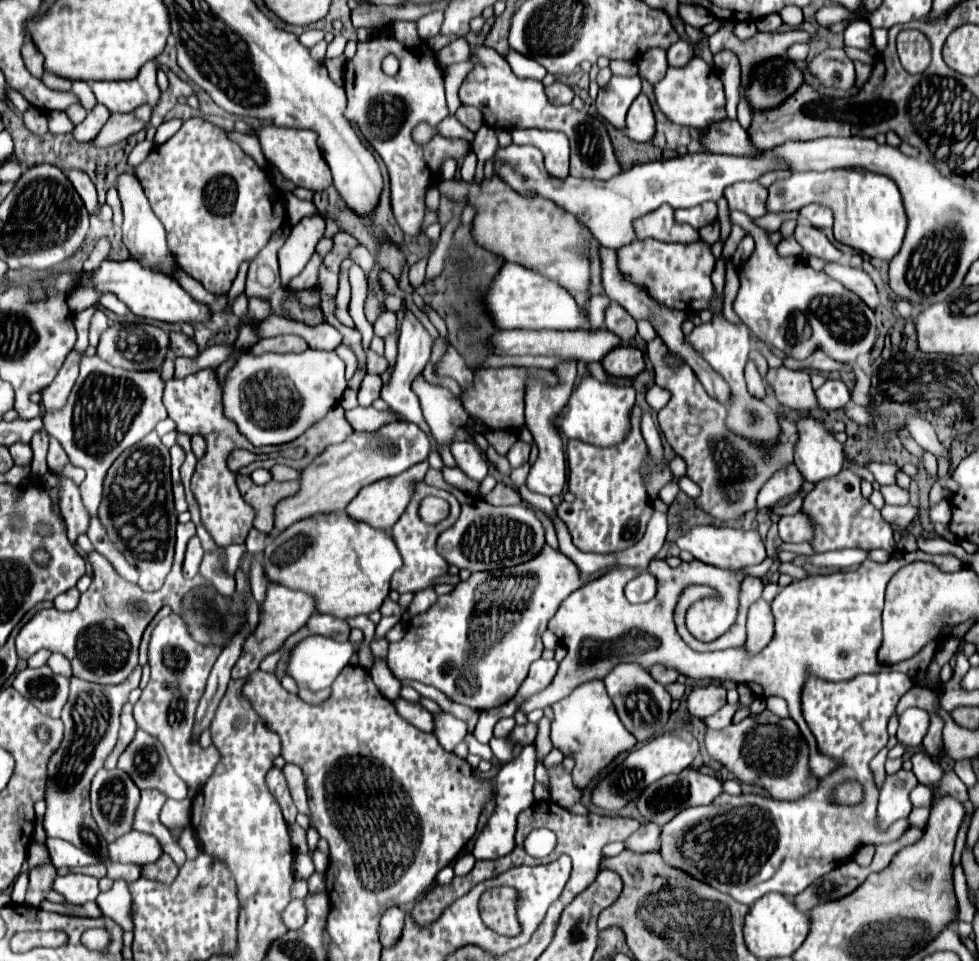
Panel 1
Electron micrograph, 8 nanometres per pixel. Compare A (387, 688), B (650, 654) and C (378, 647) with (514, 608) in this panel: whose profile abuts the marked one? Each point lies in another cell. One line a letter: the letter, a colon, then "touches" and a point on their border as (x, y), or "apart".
A: touches (392, 671)
B: touches (563, 601)
C: touches (388, 651)

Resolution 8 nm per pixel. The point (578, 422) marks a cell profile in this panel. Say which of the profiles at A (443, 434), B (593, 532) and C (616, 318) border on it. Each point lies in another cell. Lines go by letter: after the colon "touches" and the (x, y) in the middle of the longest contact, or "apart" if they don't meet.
A: apart
B: touches (608, 446)
C: apart

